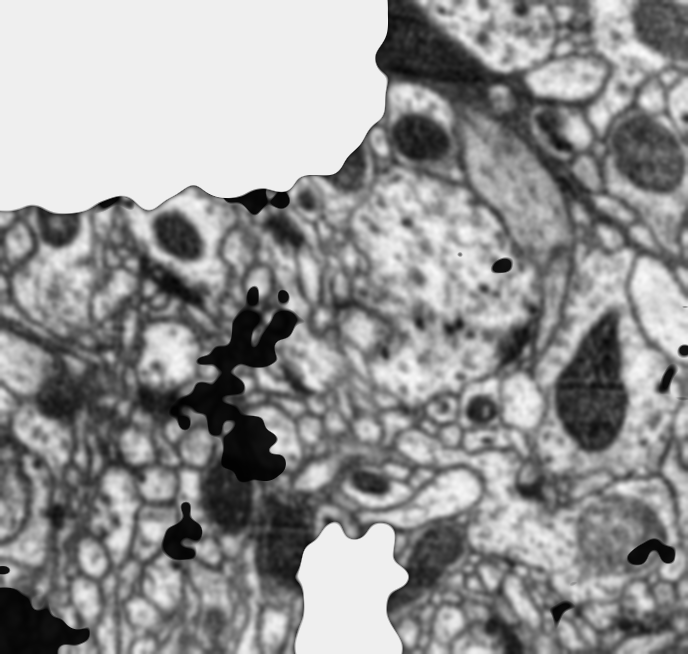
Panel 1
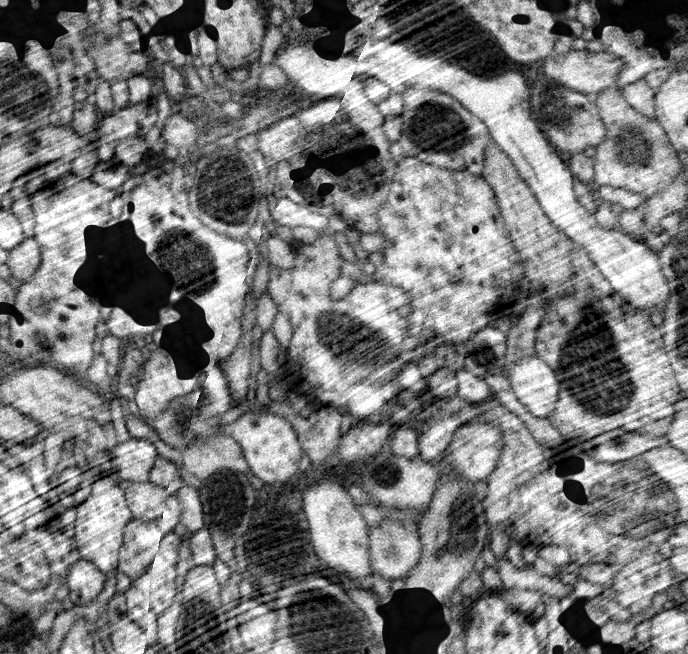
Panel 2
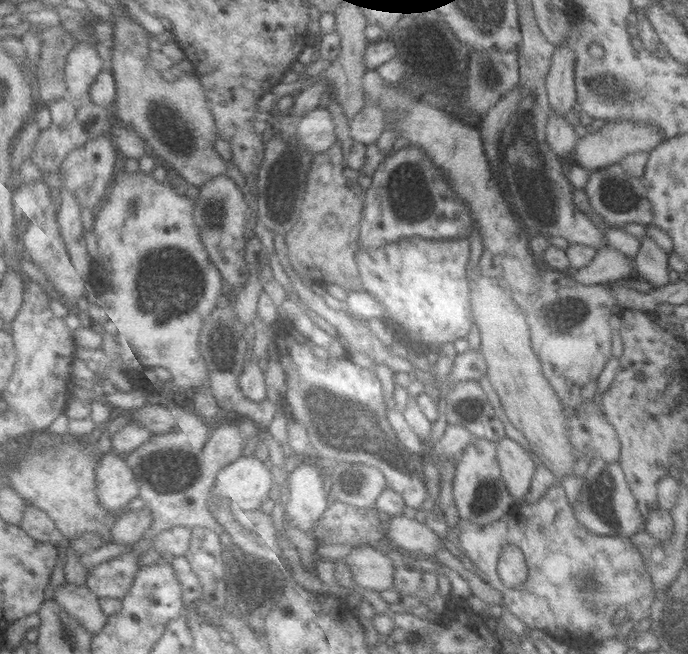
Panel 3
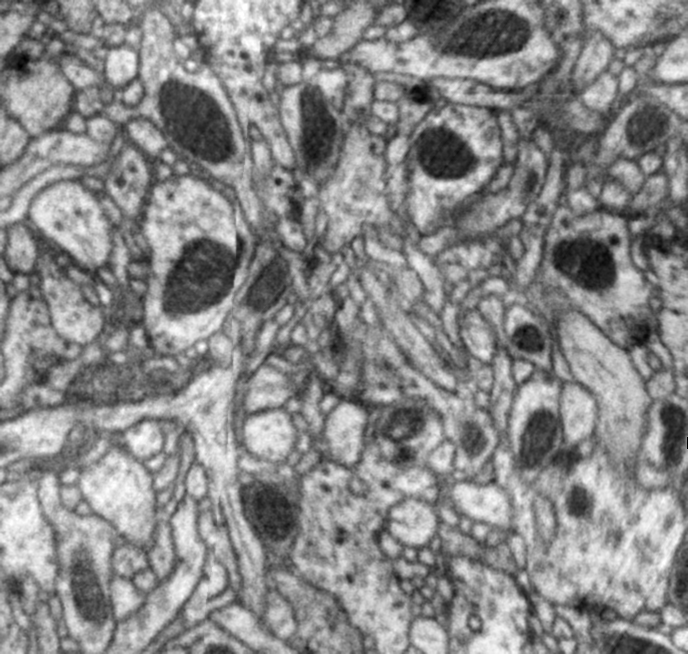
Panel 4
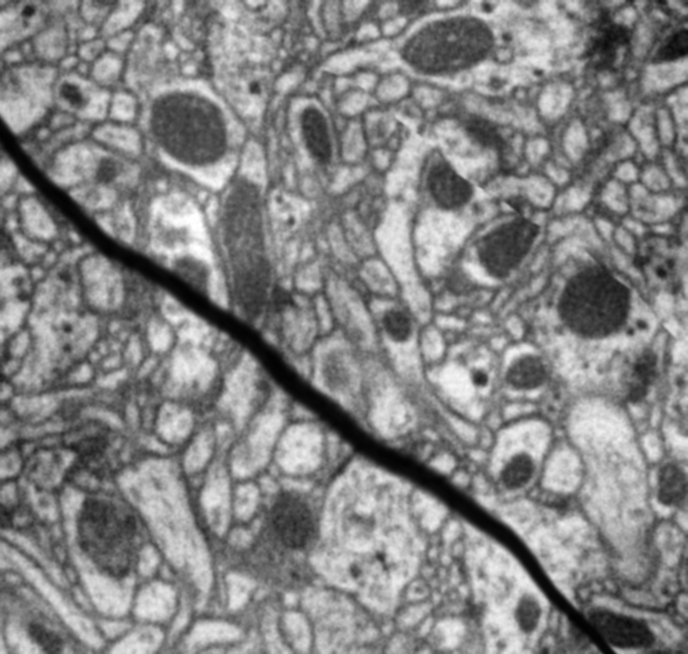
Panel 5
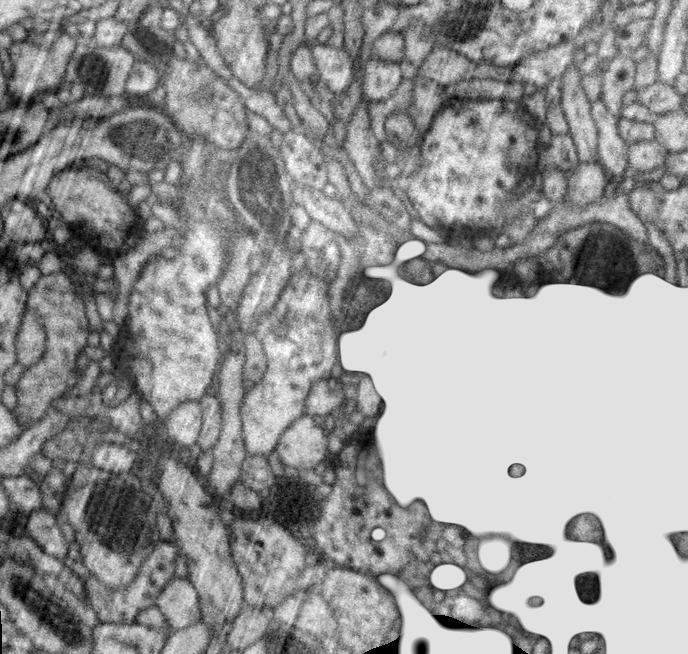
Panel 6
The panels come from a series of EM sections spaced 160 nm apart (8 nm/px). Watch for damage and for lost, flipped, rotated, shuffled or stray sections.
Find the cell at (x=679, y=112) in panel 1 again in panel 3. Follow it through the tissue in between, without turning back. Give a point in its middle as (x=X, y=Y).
(x=685, y=178)

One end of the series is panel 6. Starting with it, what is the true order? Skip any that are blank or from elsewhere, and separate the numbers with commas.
6, 5, 4, 3, 2, 1

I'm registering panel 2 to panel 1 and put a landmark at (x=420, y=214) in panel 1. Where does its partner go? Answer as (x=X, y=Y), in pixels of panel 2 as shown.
(x=429, y=195)

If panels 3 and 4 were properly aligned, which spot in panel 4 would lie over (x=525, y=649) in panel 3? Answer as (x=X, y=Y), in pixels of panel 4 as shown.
(x=548, y=621)

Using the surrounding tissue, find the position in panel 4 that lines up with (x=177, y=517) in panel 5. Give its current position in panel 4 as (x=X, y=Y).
(x=154, y=529)

